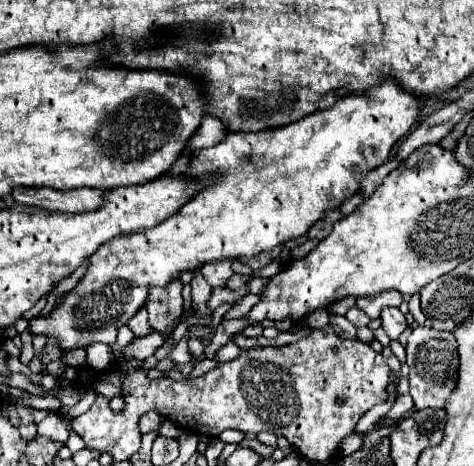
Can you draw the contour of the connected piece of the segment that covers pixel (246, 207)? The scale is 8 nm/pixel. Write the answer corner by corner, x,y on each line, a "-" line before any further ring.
387,79
375,89
343,97
331,109
307,115
297,123
277,129
261,129
255,133
233,133
211,149
197,149
187,175
215,171
217,181
205,187
205,191
199,191
197,197
185,203
171,219
165,219
165,223
137,235
127,235
125,239
105,243
97,255
89,257
87,273
77,287
63,295
61,303
57,303
47,315
33,317
29,331
33,335
55,339
61,351
89,347
93,343
113,345
119,327
127,325
129,319
149,301
151,285
167,287
171,281
177,281
183,271
195,271
201,265
219,259
255,257
263,251
271,251
275,245
283,245
289,239
305,235
309,227
325,215
325,211
335,209
345,199
353,197
359,191
359,183
371,169
389,159
391,147
411,129
419,109
421,105
417,97
411,97
395,81

